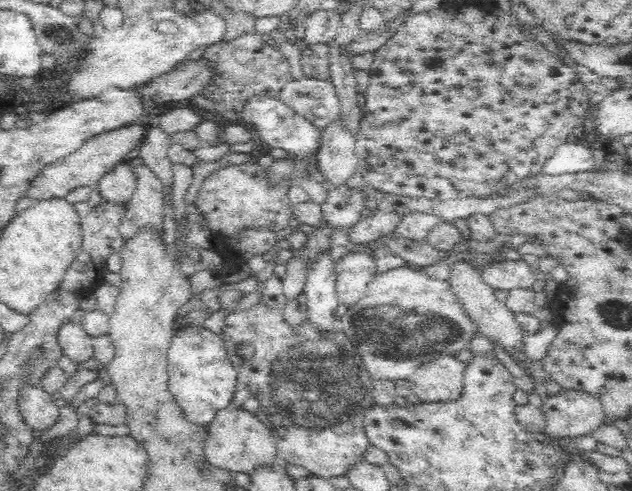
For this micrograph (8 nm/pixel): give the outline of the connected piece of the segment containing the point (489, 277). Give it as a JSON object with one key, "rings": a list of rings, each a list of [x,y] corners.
{"rings":[[[503,260],[486,265],[481,270],[482,280],[493,290],[511,290],[513,288],[532,288],[536,281],[536,270],[527,262],[520,260]]]}

